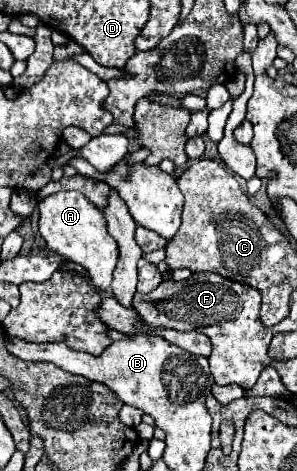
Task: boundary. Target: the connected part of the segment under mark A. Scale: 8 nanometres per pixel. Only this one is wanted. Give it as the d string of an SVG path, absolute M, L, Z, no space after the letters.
M59 191L59 193L47 195L47 197L43 197L43 199L37 201L37 209L39 209L39 233L41 233L41 237L47 241L47 247L49 247L53 253L65 255L71 263L79 263L81 267L85 267L85 269L89 271L89 277L91 277L91 281L93 281L93 285L95 285L97 289L107 289L109 283L111 283L115 265L117 265L119 251L117 251L115 239L107 233L107 221L103 219L103 211L101 211L99 207L95 207L95 205L93 205L83 193L79 193L79 191Z

